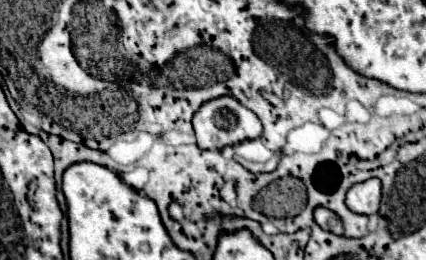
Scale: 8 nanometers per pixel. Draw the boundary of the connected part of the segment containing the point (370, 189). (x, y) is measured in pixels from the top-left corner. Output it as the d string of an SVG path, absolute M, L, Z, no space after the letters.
M368 179L354 185L346 195L346 205L350 211L360 215L374 215L380 207L382 185L378 179Z

